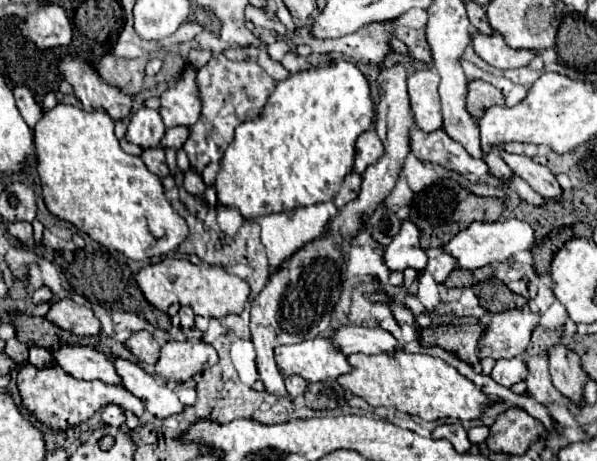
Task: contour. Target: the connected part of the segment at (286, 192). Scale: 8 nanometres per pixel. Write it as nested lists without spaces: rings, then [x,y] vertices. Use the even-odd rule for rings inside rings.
[[[339,60],[329,66],[291,74],[287,80],[277,84],[257,118],[245,120],[235,128],[235,138],[227,146],[221,160],[221,170],[217,172],[217,202],[227,208],[237,208],[245,220],[255,220],[267,214],[333,200],[345,174],[353,170],[355,140],[359,134],[369,130],[373,116],[369,84],[351,62]]]

